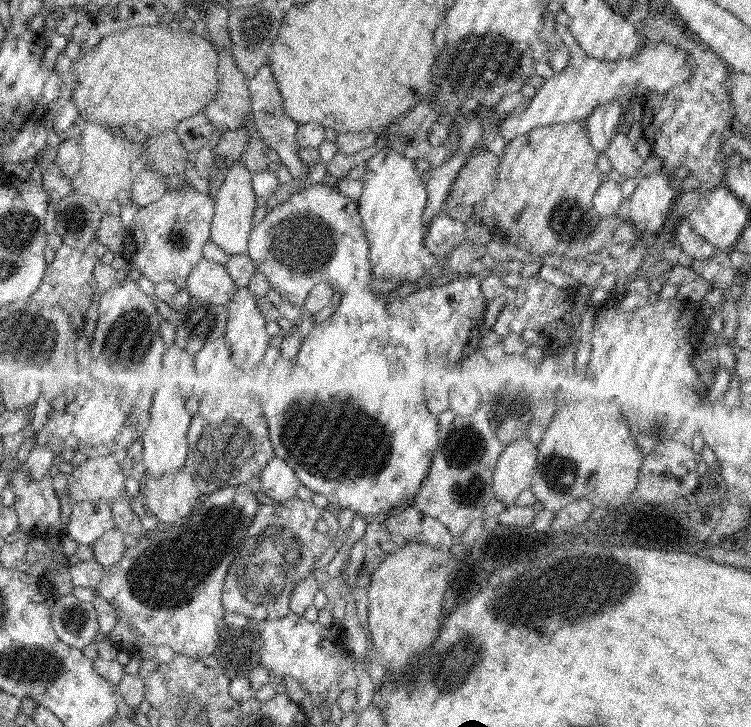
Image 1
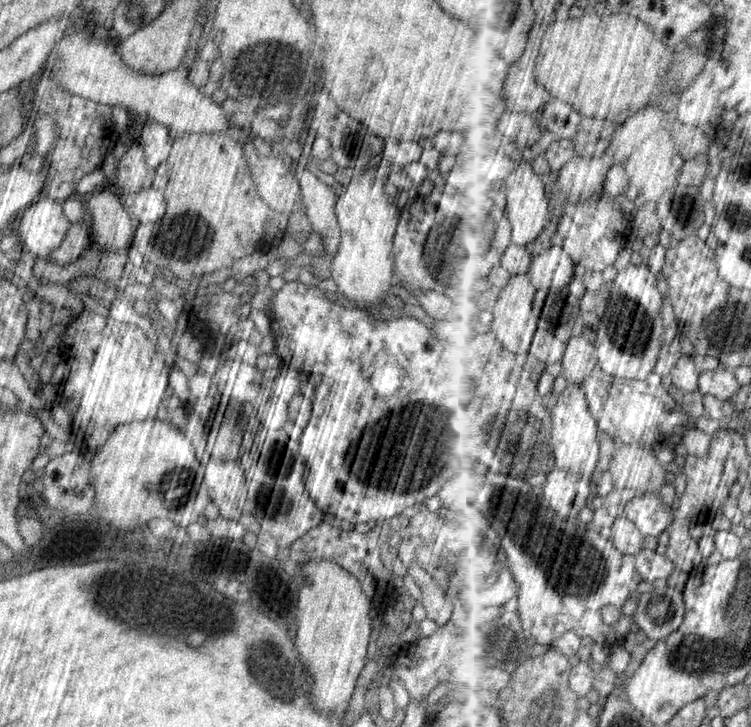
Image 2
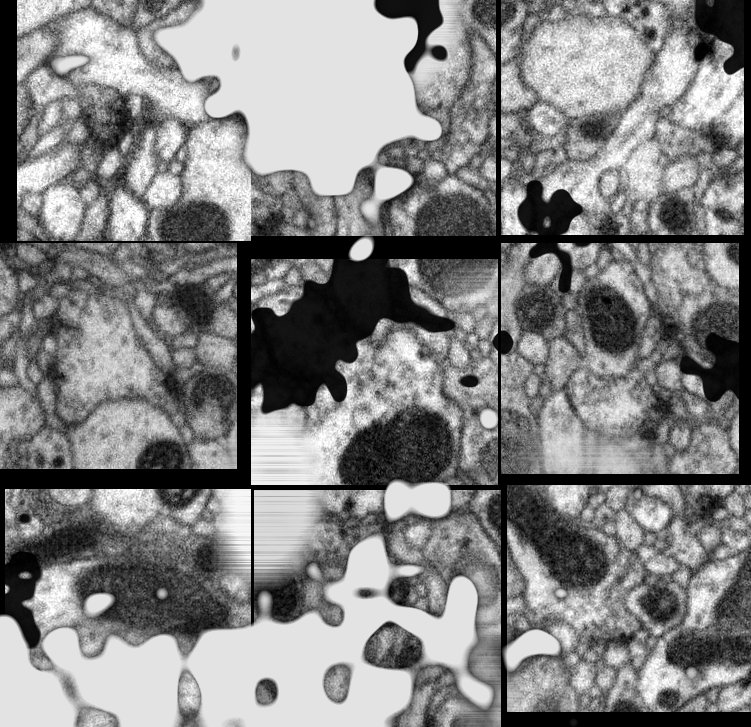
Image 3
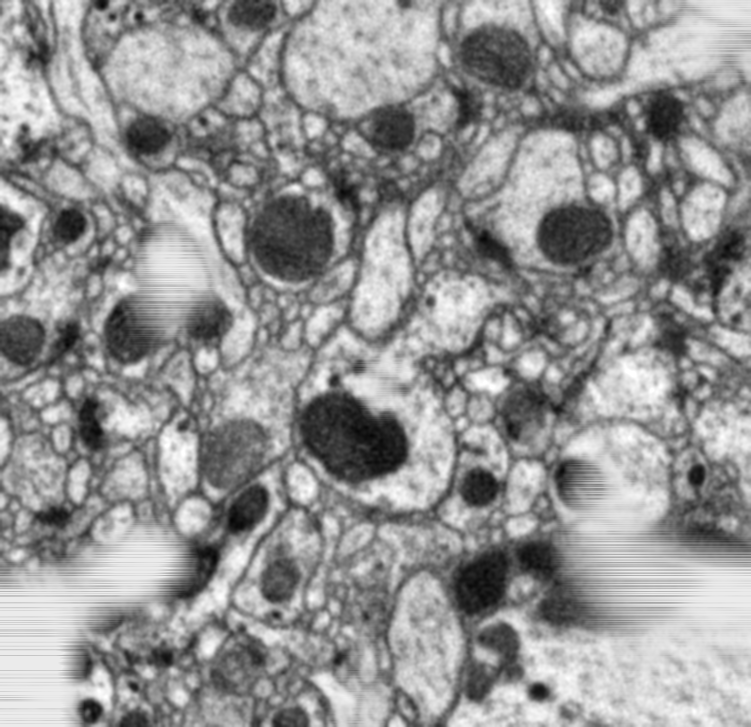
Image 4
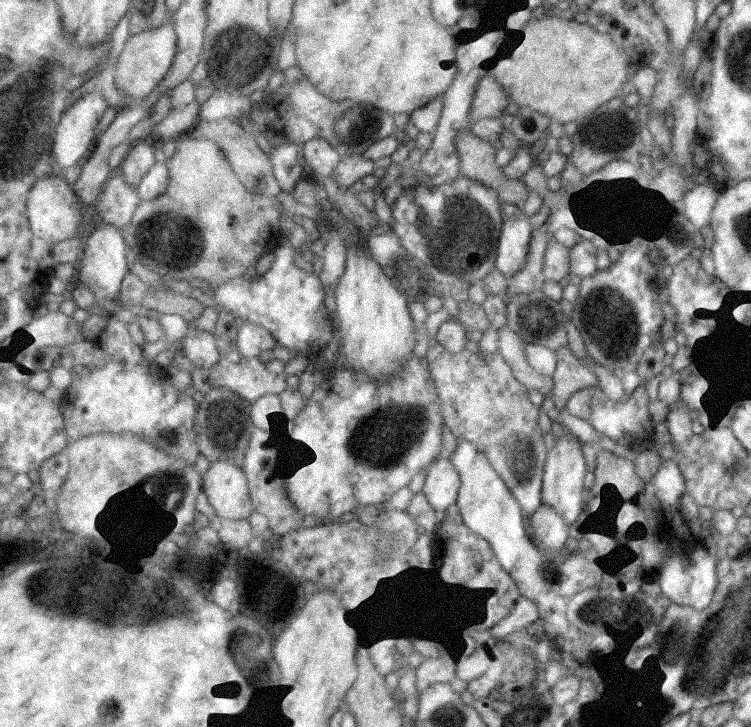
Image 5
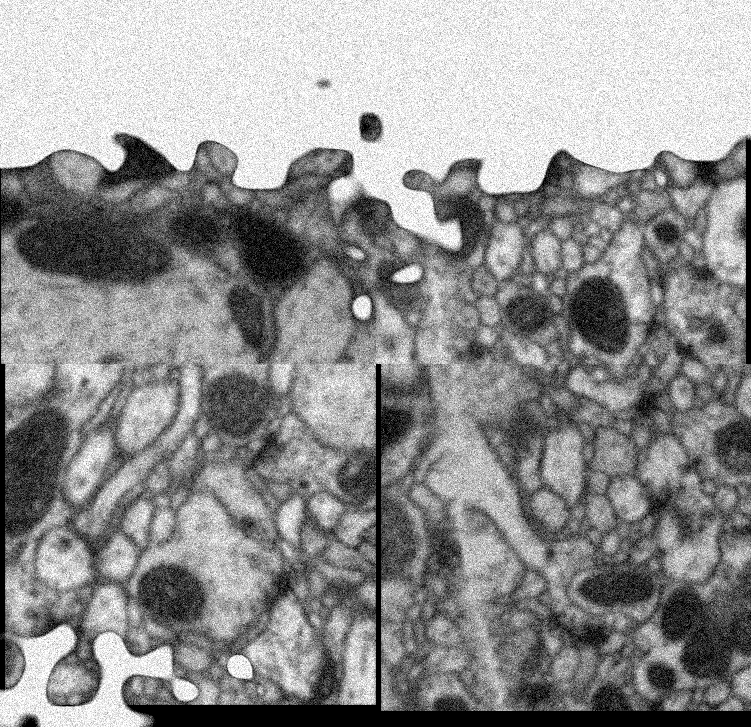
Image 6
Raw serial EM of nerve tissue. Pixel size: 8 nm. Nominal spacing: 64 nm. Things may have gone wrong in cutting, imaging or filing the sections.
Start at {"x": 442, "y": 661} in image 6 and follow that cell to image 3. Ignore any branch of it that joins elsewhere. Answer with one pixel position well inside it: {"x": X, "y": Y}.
{"x": 413, "y": 717}

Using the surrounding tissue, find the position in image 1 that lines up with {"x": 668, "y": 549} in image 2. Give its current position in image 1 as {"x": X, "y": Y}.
{"x": 72, "y": 559}

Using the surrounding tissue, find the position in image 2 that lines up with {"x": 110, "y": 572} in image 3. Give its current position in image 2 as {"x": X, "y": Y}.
{"x": 105, "y": 579}

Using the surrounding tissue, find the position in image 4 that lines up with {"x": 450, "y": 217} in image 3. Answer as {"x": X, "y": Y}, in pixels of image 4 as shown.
{"x": 295, "y": 223}

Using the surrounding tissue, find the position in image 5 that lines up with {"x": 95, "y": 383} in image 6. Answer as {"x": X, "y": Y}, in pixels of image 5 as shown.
{"x": 90, "y": 34}

